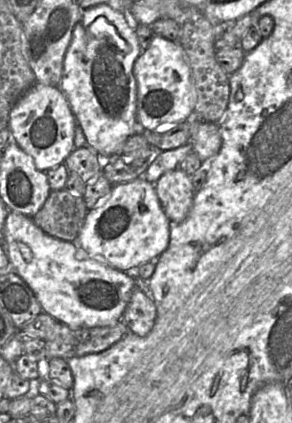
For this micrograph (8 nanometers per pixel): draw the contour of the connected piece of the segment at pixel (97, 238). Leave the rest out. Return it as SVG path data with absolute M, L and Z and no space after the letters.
M138 177L129 182L114 185L109 195L99 205L88 210L84 225L77 237L77 245L89 257L124 271L134 272L140 265L156 260L167 249L173 223L167 218L157 197L154 184Z

